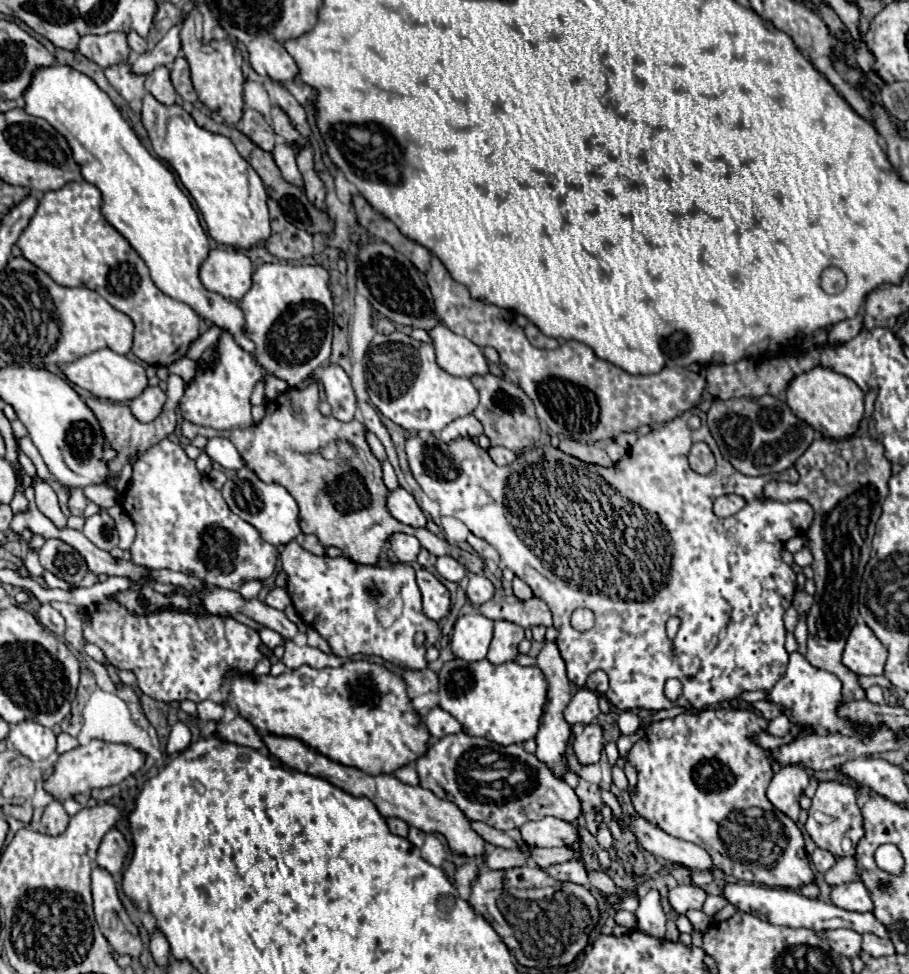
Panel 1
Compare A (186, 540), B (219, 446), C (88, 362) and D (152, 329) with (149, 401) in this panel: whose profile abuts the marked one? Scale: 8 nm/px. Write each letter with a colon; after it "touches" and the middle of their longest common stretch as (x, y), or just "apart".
A: apart
B: apart
C: touches (138, 395)
D: apart

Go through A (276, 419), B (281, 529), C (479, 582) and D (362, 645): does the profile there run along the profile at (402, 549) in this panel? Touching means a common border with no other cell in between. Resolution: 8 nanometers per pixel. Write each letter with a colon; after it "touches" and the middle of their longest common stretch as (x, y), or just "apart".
A: touches (405, 533)
B: apart
C: apart
D: touches (403, 562)

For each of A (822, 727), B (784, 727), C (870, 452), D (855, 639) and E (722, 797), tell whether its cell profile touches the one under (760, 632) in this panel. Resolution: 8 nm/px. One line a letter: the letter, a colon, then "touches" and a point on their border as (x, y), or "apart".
A: touches (783, 674)
B: apart
C: touches (790, 501)
D: apart
E: touches (705, 708)

